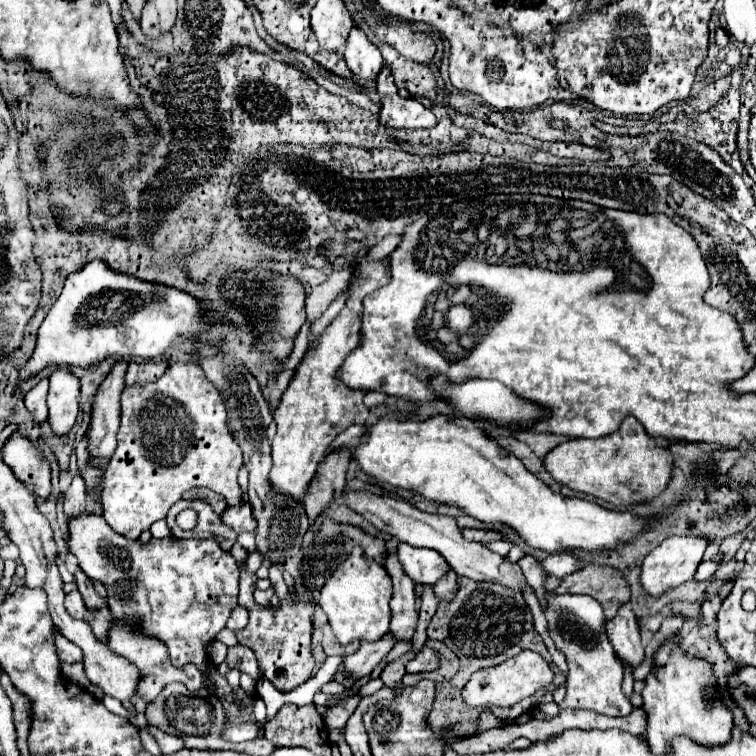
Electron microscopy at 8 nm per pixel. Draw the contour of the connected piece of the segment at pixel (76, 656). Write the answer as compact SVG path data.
M56 636L56 650L58 650L58 658L64 662L82 662L84 654L80 652L80 648L76 648L76 644L72 644L64 636Z

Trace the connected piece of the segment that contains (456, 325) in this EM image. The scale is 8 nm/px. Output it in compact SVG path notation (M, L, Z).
M450 306L448 312L446 312L446 322L450 326L450 332L456 332L456 334L462 334L466 332L470 326L474 326L476 318L470 314L470 308L468 306Z

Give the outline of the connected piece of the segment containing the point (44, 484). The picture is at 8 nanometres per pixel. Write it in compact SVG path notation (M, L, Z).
M12 434L2 452L2 460L12 468L18 480L34 484L34 492L40 496L50 494L50 466L44 460L38 446L20 434Z

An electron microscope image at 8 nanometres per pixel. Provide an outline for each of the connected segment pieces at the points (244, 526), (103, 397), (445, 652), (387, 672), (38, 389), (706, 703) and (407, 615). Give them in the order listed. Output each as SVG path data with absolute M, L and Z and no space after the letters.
M240 504L240 506L234 506L234 508L226 508L224 514L222 514L222 520L236 534L256 530L256 520L252 516L252 506L250 504Z
M118 362L106 380L100 384L92 406L92 420L88 426L88 452L92 458L110 460L116 448L116 432L120 426L120 394L124 390L126 362Z
M428 640L428 644L432 646L432 648L436 648L440 654L442 654L442 666L438 668L438 670L434 670L434 672L426 672L424 674L424 678L430 678L430 680L434 680L434 682L444 682L444 680L450 680L454 674L456 674L456 670L458 670L458 660L456 660L456 654L452 652L452 650L448 650L442 642L434 642L434 640Z
M404 654L402 658L396 658L392 664L388 664L382 674L380 674L380 680L384 682L384 686L388 686L396 696L402 694L402 678L406 674L406 662L408 662L408 656L414 656L414 654Z
M40 380L24 398L24 404L28 408L28 412L34 416L36 424L42 424L48 416L48 408L46 408L46 394L48 394L48 380Z
M678 648L672 652L666 666L652 670L646 676L642 690L644 710L648 712L646 740L652 754L670 754L676 736L688 736L696 744L714 748L726 744L732 732L732 712L716 698L716 680L712 678L710 664L692 656L684 656Z
M394 552L388 554L384 568L388 570L392 582L394 582L394 596L390 600L392 608L392 620L390 620L390 632L396 636L396 642L410 642L416 620L418 620L418 608L414 598L414 580L402 570L398 558Z

